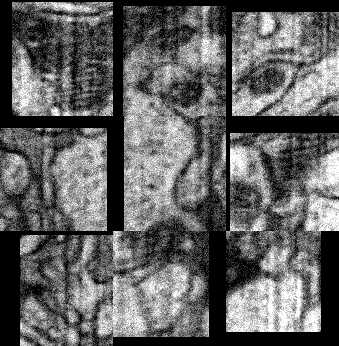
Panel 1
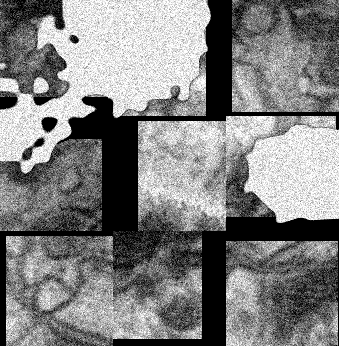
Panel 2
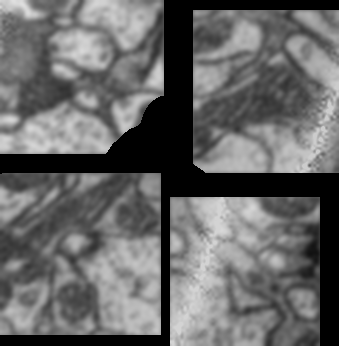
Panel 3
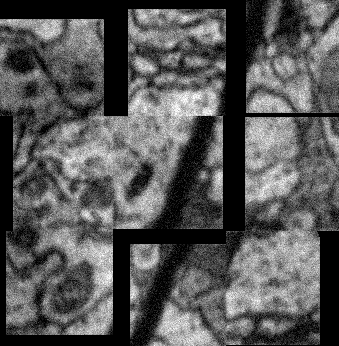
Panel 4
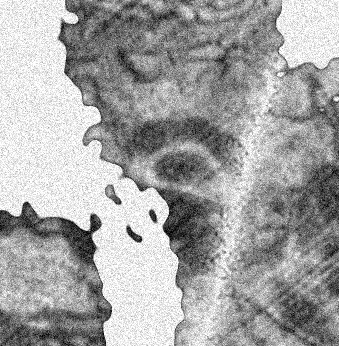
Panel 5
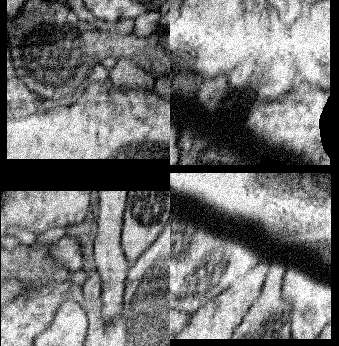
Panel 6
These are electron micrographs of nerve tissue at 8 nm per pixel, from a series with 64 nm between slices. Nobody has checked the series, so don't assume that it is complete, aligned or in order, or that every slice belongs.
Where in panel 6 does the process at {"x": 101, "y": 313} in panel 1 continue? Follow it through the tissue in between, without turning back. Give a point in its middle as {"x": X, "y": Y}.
{"x": 91, "y": 289}

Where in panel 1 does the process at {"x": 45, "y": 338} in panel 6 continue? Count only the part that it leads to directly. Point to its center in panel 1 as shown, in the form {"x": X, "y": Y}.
{"x": 115, "y": 321}

